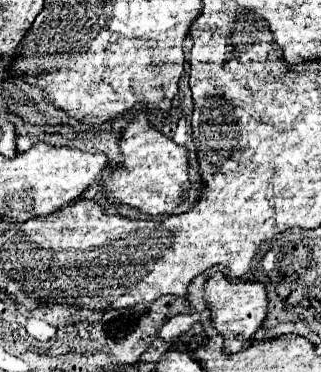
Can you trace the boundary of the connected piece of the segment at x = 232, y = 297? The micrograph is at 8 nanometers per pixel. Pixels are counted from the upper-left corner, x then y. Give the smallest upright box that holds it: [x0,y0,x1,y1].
[204,272,268,346]

